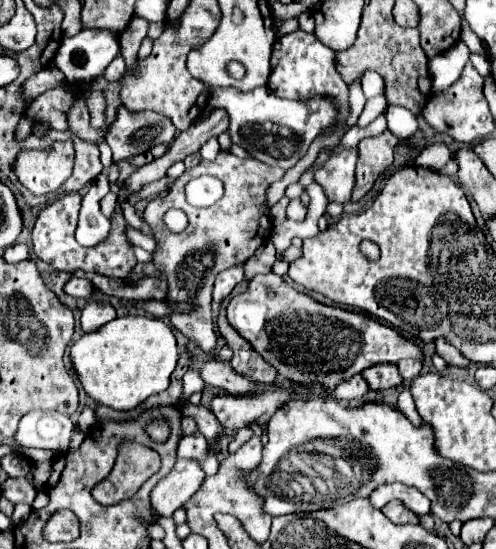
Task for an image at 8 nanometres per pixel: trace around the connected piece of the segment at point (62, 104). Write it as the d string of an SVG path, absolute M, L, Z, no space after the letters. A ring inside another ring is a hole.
M60 86L38 96L26 111L26 116L21 118L16 140L25 139L31 132L31 125L37 120L46 122L50 128L66 130L68 128L66 114L68 114L68 108L72 106L72 100L76 100L76 96L74 94L70 96L68 86Z

